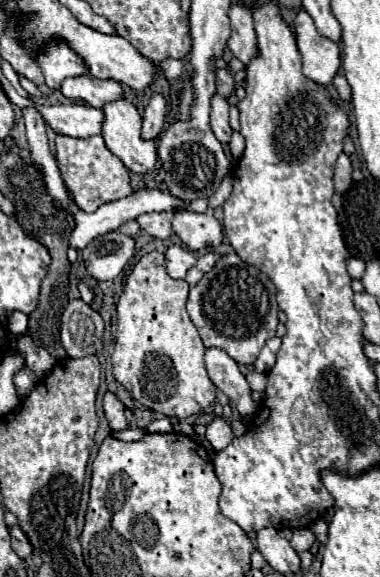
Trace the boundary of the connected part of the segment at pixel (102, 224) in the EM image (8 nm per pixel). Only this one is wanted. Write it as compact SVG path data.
M142 189L142 191L136 191L136 193L132 193L132 195L124 197L124 199L116 199L116 201L102 203L94 213L86 213L86 211L82 211L82 209L78 209L78 207L70 207L70 211L72 211L72 215L74 215L76 225L74 225L72 233L70 233L68 243L70 243L70 247L72 247L72 249L82 251L82 249L88 245L88 241L92 241L92 239L96 239L96 237L100 237L100 235L104 235L104 233L116 231L118 227L122 227L124 223L128 223L128 221L132 221L132 219L136 219L136 217L138 217L138 215L142 215L142 213L168 211L168 209L174 209L174 207L176 207L176 209L180 209L180 207L184 207L184 205L186 205L184 201L180 201L180 199L172 197L170 193L162 193L160 189Z

